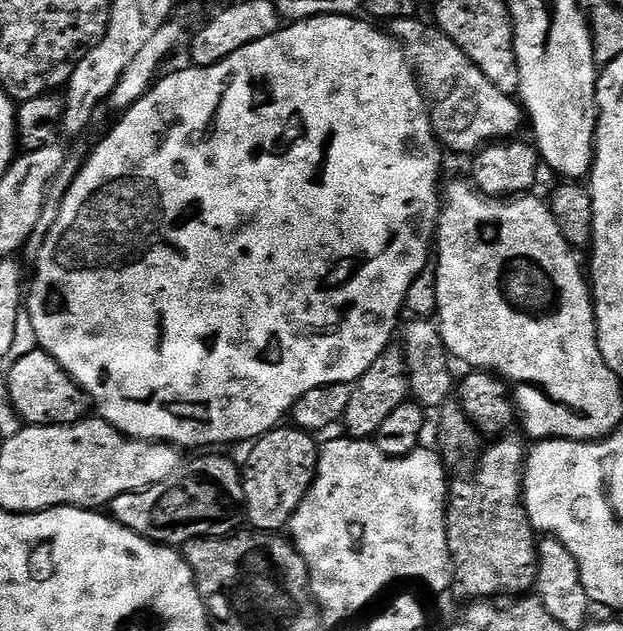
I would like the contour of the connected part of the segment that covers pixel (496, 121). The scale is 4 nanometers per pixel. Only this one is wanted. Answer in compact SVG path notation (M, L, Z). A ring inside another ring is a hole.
M421 18L411 20L395 20L391 24L391 32L398 41L403 42L407 49L407 55L412 63L413 71L417 73L418 81L431 105L431 115L433 117L433 131L436 132L438 140L446 149L453 152L476 153L485 147L486 144L500 142L518 135L523 124L523 108L514 97L503 94L467 54L453 41L450 36L441 31L432 23L424 24Z

